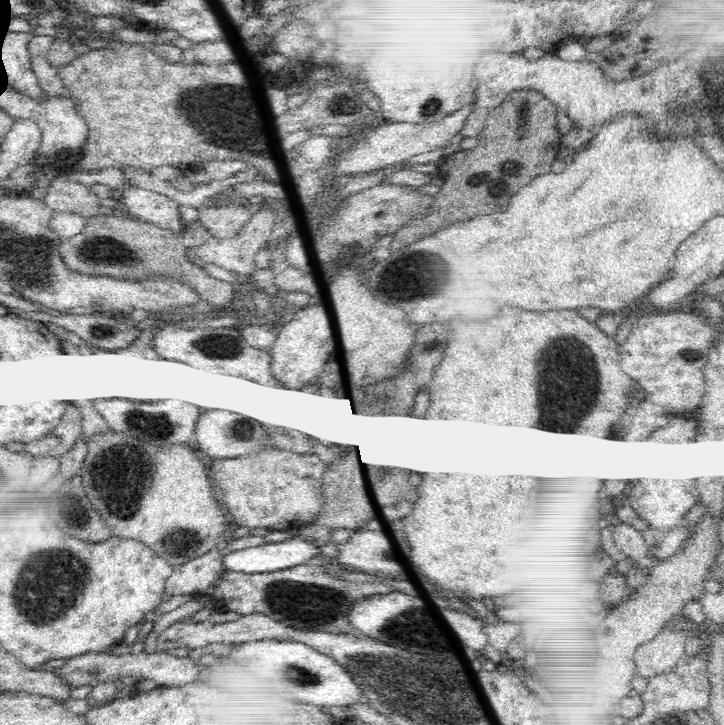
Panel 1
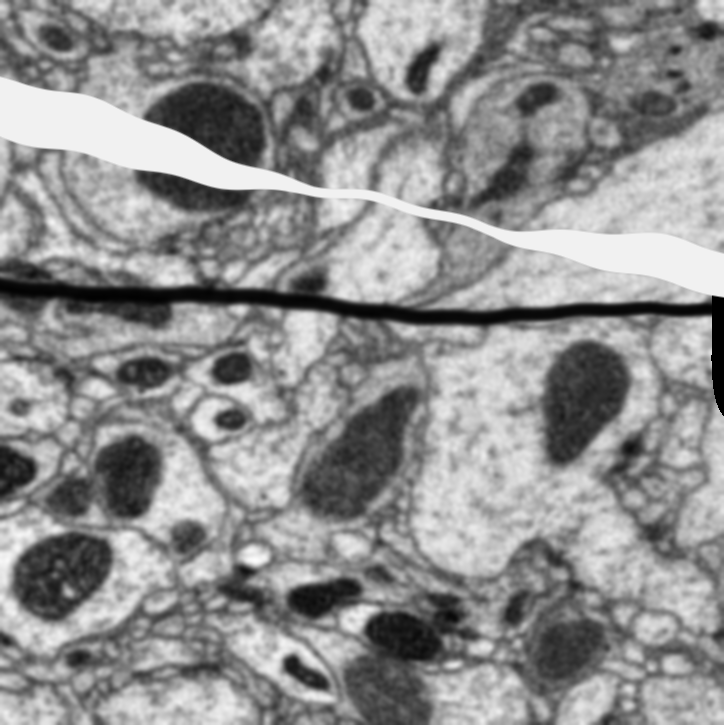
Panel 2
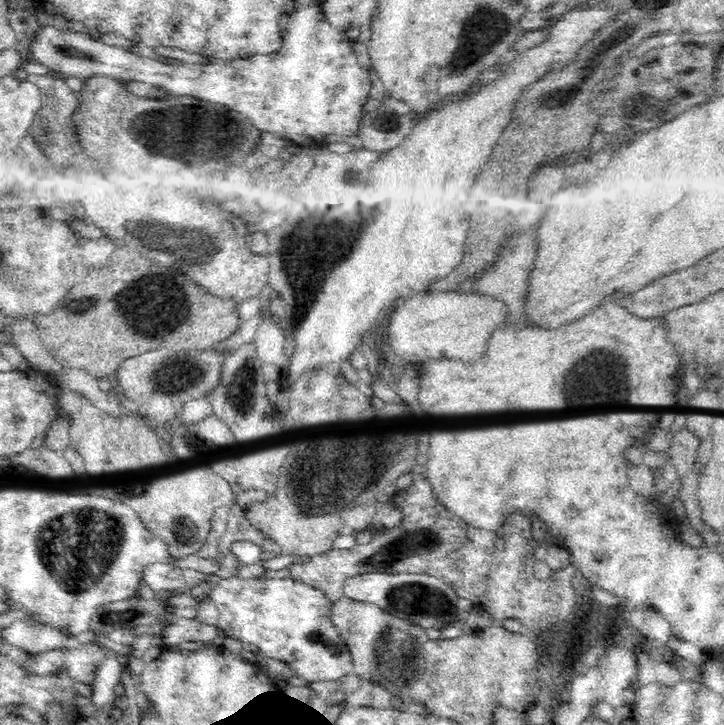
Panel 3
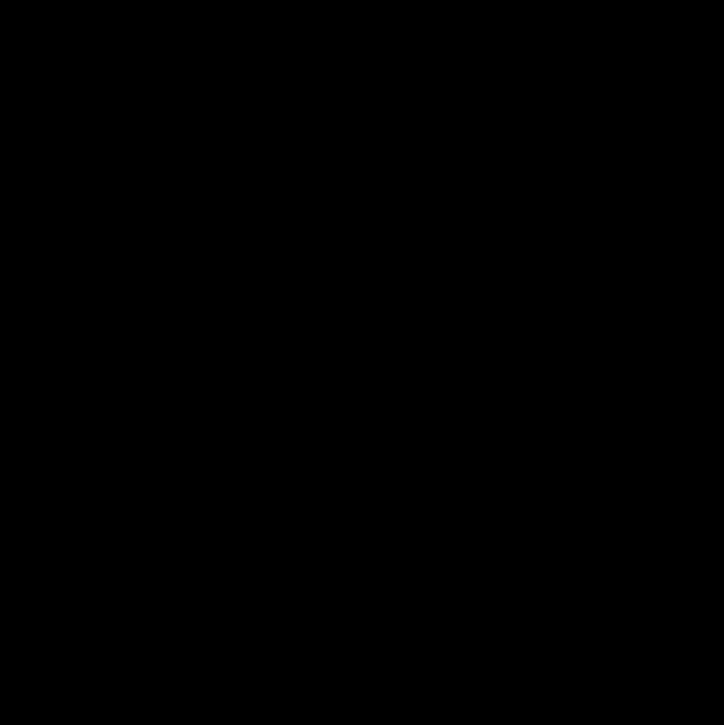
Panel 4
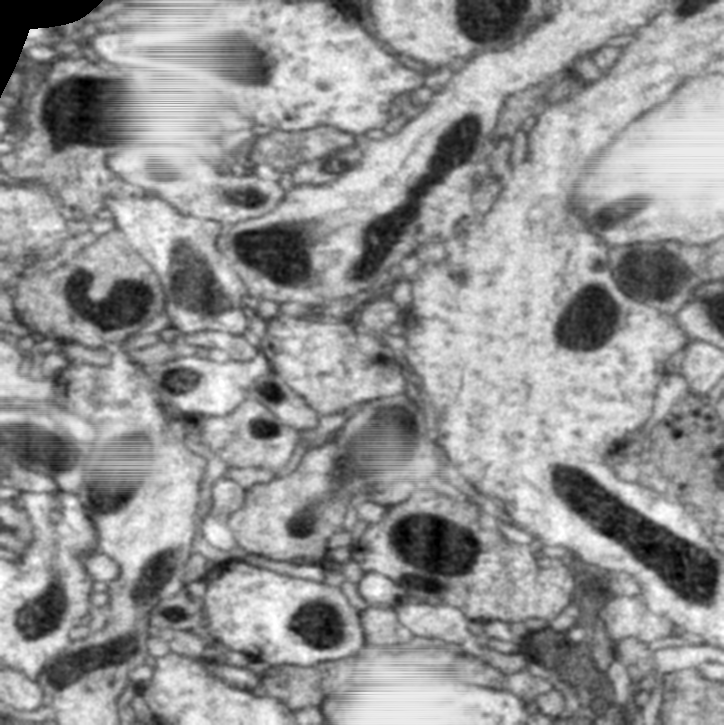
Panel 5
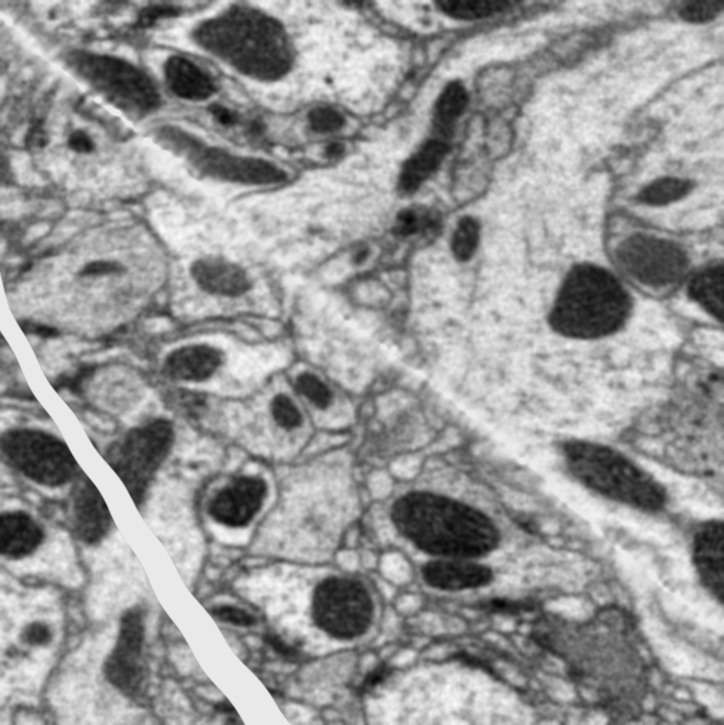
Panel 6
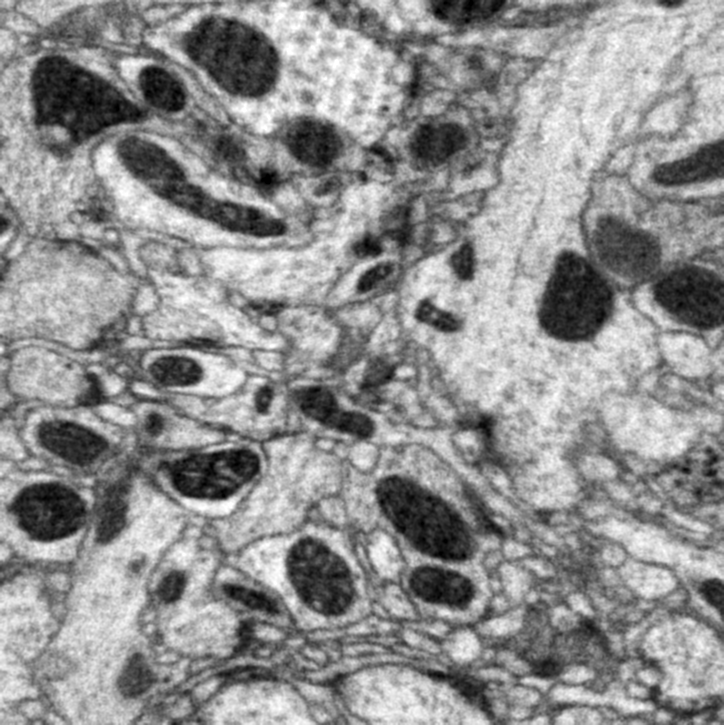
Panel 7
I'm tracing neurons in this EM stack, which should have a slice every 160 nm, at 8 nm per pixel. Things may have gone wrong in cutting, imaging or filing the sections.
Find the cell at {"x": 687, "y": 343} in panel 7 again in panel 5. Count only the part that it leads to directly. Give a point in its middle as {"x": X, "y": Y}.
{"x": 704, "y": 366}

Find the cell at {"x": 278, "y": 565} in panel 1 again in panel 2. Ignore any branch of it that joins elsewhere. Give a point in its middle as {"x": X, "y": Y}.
{"x": 251, "y": 557}

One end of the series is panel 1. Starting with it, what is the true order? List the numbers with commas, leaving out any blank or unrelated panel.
1, 2, 3, 5, 6, 7

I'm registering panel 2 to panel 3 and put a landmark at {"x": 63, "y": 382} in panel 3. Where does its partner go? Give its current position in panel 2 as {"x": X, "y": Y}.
{"x": 61, "y": 367}

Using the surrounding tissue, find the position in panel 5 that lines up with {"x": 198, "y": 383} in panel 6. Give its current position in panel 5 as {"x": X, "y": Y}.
{"x": 181, "y": 390}

